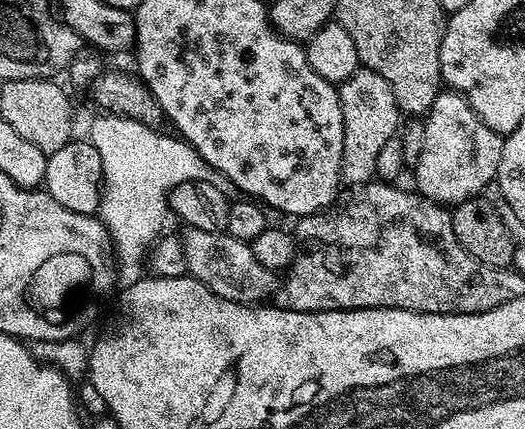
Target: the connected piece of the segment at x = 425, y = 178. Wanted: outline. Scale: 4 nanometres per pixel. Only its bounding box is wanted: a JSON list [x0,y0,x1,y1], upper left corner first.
[411,89,502,205]

